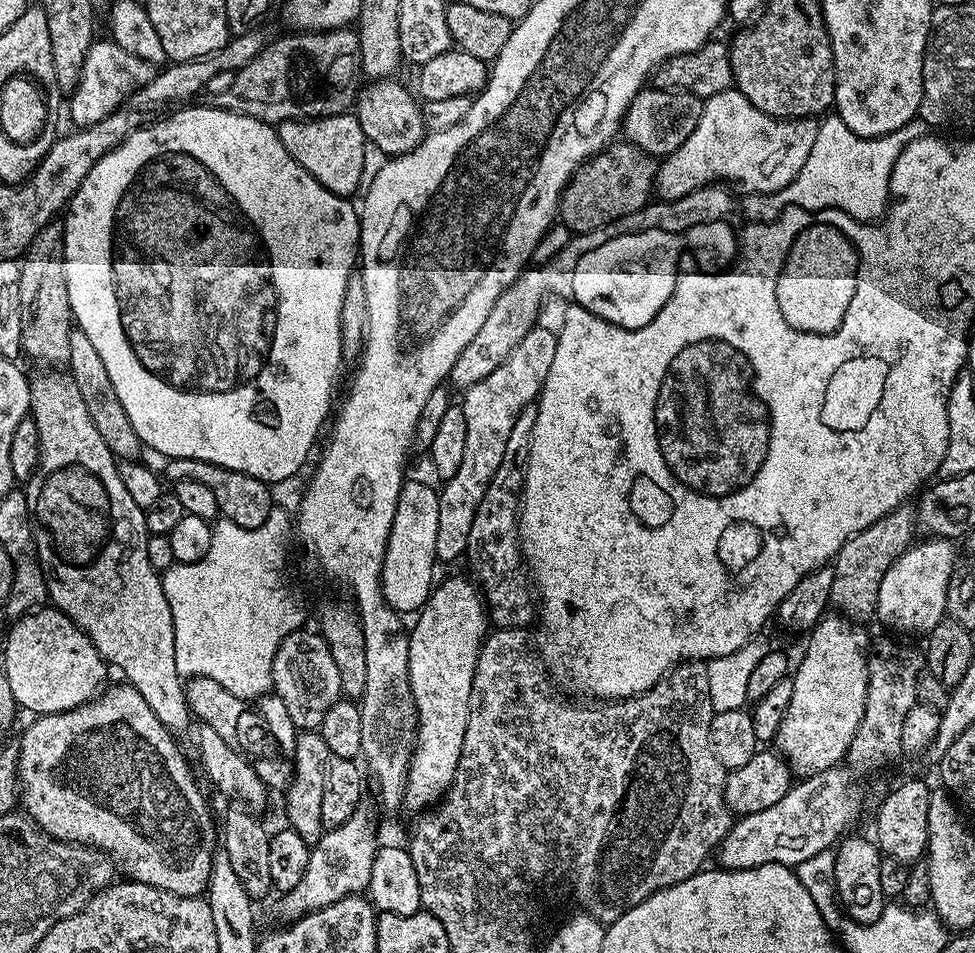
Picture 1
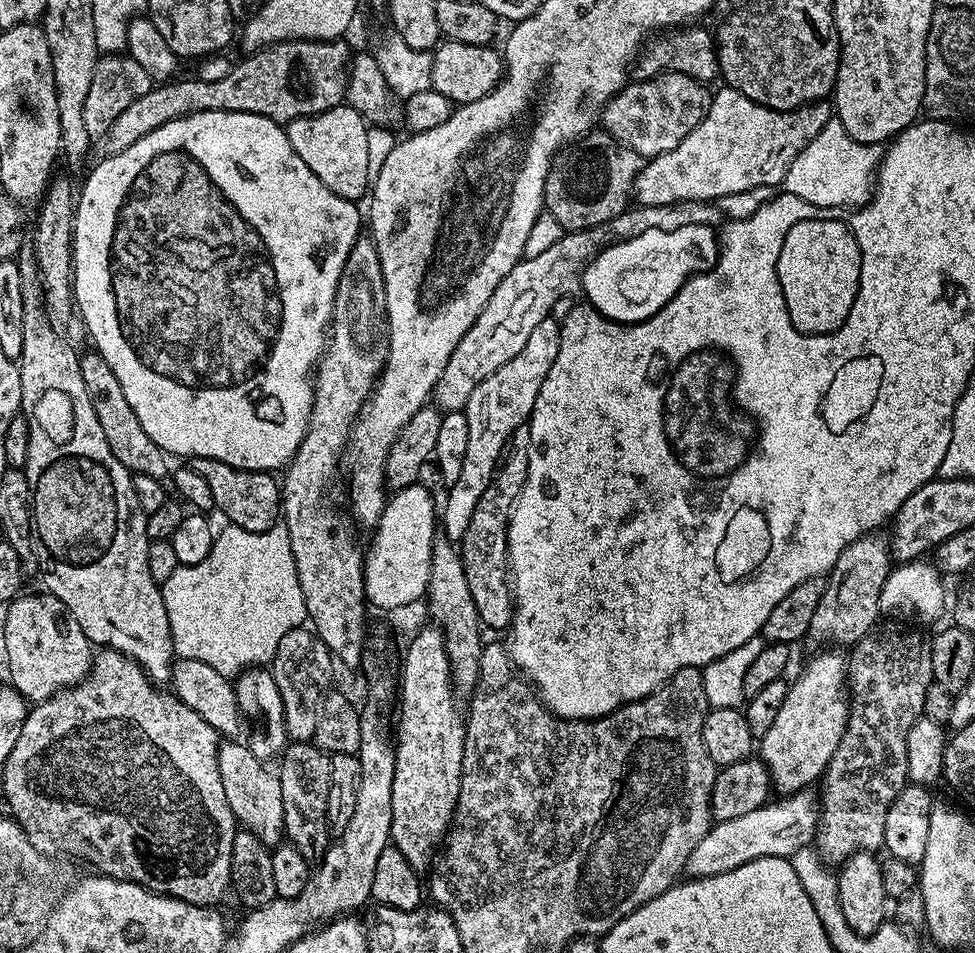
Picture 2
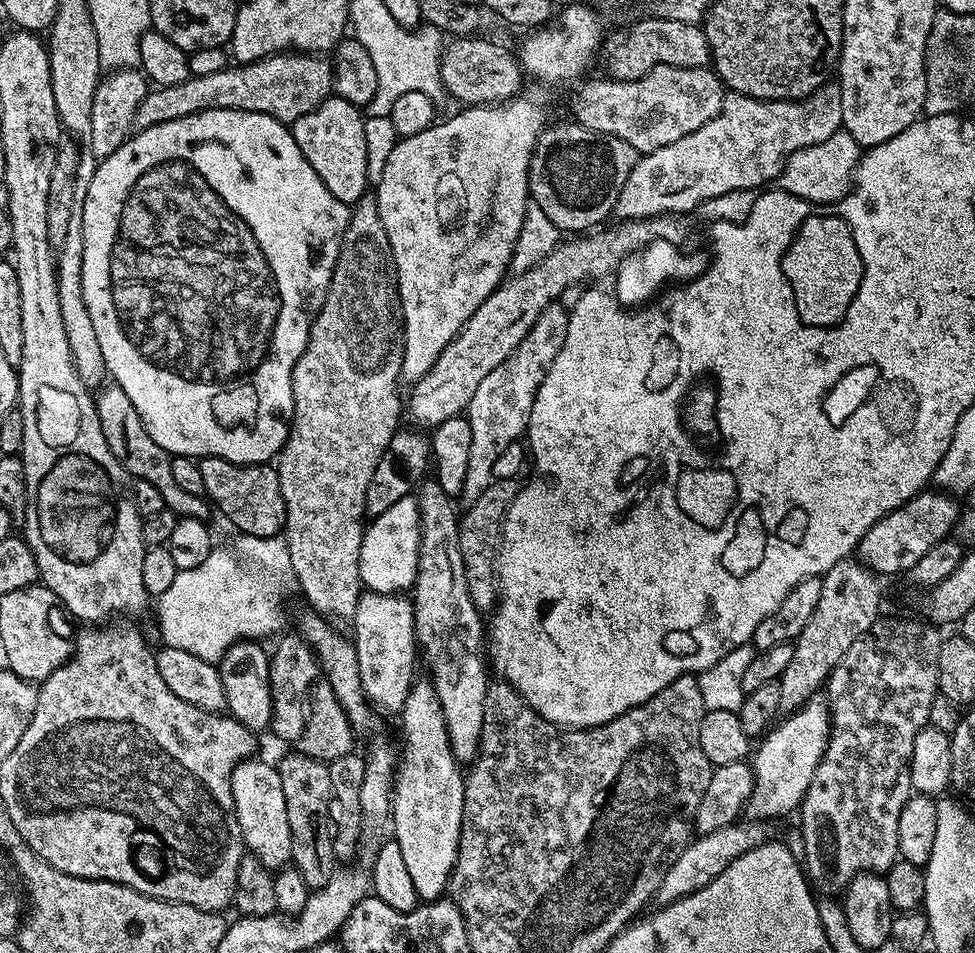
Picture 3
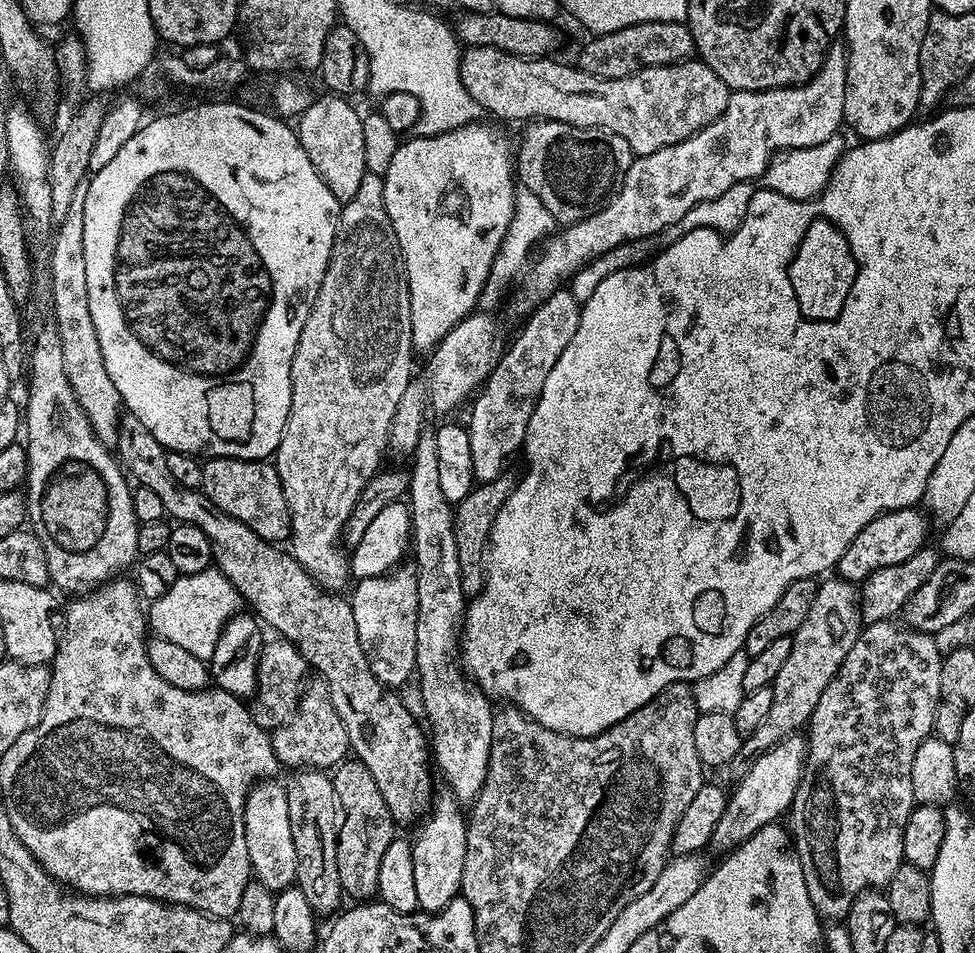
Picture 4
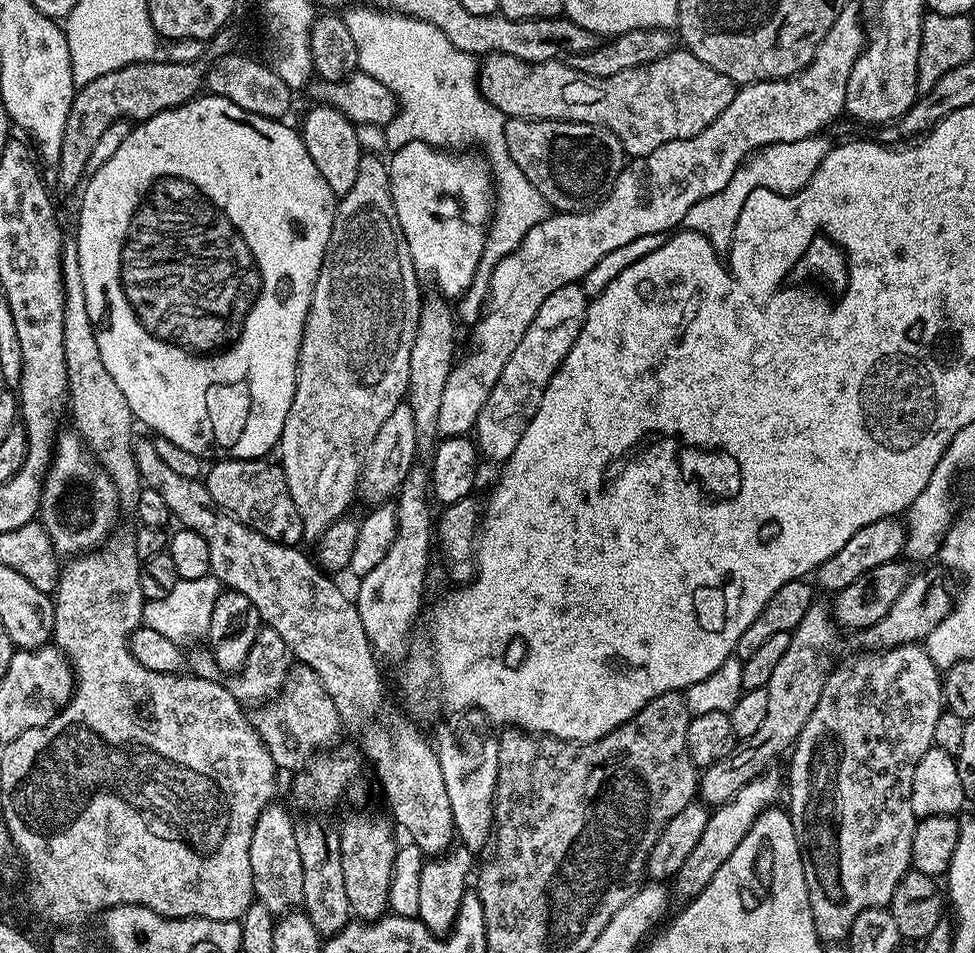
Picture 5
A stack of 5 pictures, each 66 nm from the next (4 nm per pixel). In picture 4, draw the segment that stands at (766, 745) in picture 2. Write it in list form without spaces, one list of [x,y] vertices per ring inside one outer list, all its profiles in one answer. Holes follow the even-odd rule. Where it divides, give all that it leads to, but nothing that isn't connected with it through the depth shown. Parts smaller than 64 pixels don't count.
[[[800,734],[788,736],[762,754],[762,758],[758,758],[758,762],[754,762],[754,766],[739,777],[740,785],[736,790],[731,791],[726,810],[722,812],[718,826],[714,826],[711,847],[717,848],[720,854],[727,854],[767,824],[777,823],[781,819],[779,816],[783,812],[785,815],[794,802],[794,794],[804,773],[805,755],[806,740]]]

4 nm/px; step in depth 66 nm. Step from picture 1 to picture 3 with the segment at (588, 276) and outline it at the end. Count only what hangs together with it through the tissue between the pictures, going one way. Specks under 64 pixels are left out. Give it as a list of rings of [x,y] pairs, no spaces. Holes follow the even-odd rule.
[[[656,239],[620,260],[614,272],[614,294],[621,305],[636,308],[655,299],[665,289],[665,282],[672,284],[696,279],[705,272],[709,263],[710,258],[705,251],[682,250],[675,241]]]

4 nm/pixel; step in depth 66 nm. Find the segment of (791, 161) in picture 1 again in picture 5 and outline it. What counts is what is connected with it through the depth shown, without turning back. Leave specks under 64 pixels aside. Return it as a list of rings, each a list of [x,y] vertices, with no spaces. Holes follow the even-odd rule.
[[[849,6],[838,14],[834,26],[822,38],[814,58],[797,76],[788,76],[784,80],[763,80],[757,84],[743,85],[737,91],[734,102],[722,110],[722,114],[706,130],[697,136],[685,140],[666,142],[666,146],[658,146],[649,156],[638,156],[629,159],[624,169],[618,174],[615,186],[607,196],[584,212],[556,212],[549,214],[538,226],[534,226],[522,238],[522,242],[492,272],[488,280],[488,299],[479,320],[471,329],[476,339],[476,353],[464,365],[453,367],[450,378],[442,390],[442,406],[438,406],[437,433],[441,437],[468,436],[476,427],[478,414],[482,414],[482,406],[486,406],[486,398],[490,398],[490,390],[498,382],[506,362],[510,362],[510,354],[522,342],[522,334],[530,330],[530,322],[534,322],[534,314],[542,307],[542,302],[567,284],[583,281],[584,276],[610,250],[618,250],[618,246],[626,246],[626,242],[634,242],[643,236],[660,236],[679,229],[684,222],[684,215],[702,198],[710,198],[710,194],[718,194],[734,178],[741,164],[761,148],[778,142],[798,142],[807,136],[815,136],[825,131],[827,124],[832,124],[846,109],[846,82],[850,82],[850,70],[854,70],[854,62],[860,57],[866,43],[865,25],[860,25],[860,16]]]

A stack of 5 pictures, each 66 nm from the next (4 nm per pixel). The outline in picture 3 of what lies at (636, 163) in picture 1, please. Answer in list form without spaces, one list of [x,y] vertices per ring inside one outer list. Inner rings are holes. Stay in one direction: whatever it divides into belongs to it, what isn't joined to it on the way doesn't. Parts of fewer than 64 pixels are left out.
[[[575,122],[555,124],[545,128],[536,143],[528,171],[529,197],[561,233],[584,234],[603,225],[607,221],[604,219],[615,213],[618,194],[622,194],[626,178],[630,178],[630,170],[634,170],[638,154],[634,146],[630,146],[630,142],[622,142],[622,138],[614,138],[605,132],[595,132]]]

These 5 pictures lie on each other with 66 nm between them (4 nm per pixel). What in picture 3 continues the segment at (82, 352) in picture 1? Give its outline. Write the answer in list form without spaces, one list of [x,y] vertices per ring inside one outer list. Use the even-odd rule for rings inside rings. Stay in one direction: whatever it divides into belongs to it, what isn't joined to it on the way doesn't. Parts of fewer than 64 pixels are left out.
[[[108,382],[95,393],[94,399],[98,410],[98,422],[102,422],[102,434],[106,434],[106,446],[110,446],[110,454],[118,458],[118,462],[129,477],[142,482],[151,482],[158,489],[158,494],[162,494],[164,507],[172,511],[177,518],[185,516],[207,521],[208,508],[210,512],[209,501],[204,496],[190,494],[178,486],[172,469],[172,456],[165,448],[158,446],[154,438],[150,438],[126,390],[122,390],[122,386],[118,386],[115,382]]]

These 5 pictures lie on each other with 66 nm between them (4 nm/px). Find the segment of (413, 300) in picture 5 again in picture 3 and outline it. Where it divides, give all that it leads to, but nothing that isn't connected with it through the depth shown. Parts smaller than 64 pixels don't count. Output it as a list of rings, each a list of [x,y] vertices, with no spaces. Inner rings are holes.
[[[365,198],[359,200],[351,209],[346,226],[346,234],[342,238],[342,246],[338,254],[338,262],[334,266],[334,274],[330,278],[330,286],[326,298],[322,302],[320,311],[312,318],[312,329],[308,335],[306,350],[302,350],[302,358],[292,371],[292,393],[294,394],[294,410],[292,422],[288,433],[288,441],[280,450],[274,467],[278,474],[278,482],[282,486],[282,498],[286,502],[286,518],[284,519],[283,537],[288,542],[290,550],[290,562],[294,566],[294,574],[299,591],[304,591],[308,599],[307,604],[311,611],[319,612],[325,618],[333,621],[351,621],[356,612],[356,604],[362,595],[360,571],[358,570],[358,554],[362,546],[366,517],[364,515],[364,499],[366,490],[370,486],[370,478],[374,474],[374,466],[378,466],[378,458],[390,446],[390,438],[401,427],[402,421],[402,392],[400,396],[400,384],[402,385],[402,373],[404,371],[404,315],[400,312],[400,295],[396,289],[396,274],[392,262],[392,251],[386,238],[386,226],[382,226],[382,218],[378,214],[378,206],[375,199]]]

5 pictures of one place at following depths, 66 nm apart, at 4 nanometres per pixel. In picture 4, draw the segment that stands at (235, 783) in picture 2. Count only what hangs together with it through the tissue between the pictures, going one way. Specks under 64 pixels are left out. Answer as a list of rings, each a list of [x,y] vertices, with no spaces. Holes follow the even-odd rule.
[[[276,782],[257,783],[249,792],[244,807],[244,833],[254,880],[275,894],[295,885],[298,854],[294,850],[294,837],[290,835],[288,793],[283,783],[272,783]]]

